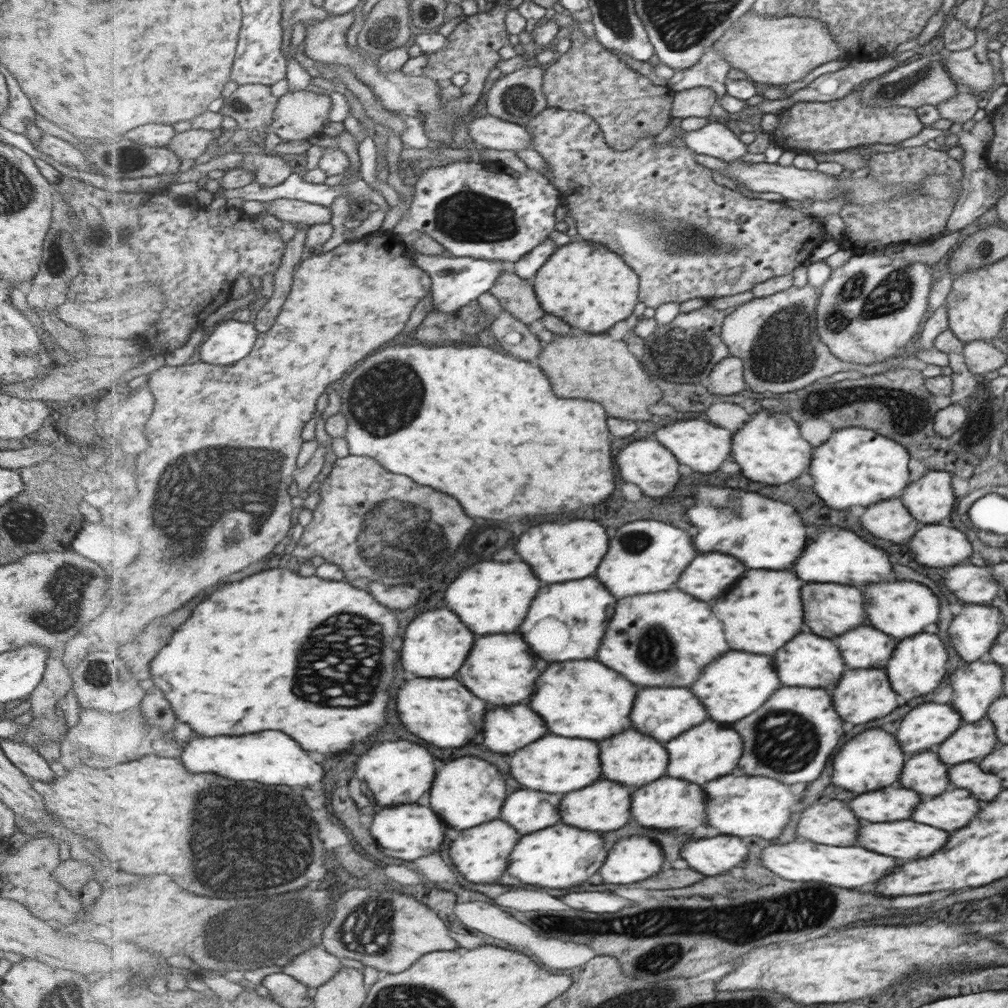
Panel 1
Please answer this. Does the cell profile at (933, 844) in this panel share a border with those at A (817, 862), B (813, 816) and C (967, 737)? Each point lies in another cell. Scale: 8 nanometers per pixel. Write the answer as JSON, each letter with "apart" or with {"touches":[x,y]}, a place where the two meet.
{"A":{"touches":[877,853]},"B":{"touches":[856,832]},"C":"apart"}

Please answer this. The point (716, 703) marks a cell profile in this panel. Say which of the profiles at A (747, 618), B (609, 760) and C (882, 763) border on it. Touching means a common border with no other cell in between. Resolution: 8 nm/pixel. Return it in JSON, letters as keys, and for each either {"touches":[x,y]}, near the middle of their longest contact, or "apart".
{"A":{"touches":[752,653]},"B":"apart","C":"apart"}

